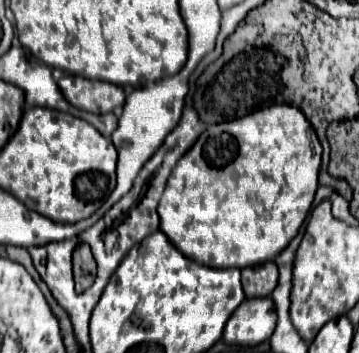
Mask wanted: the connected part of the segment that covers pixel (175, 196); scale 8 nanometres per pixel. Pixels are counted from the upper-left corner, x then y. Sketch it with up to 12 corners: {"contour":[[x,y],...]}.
{"contour":[[298,107],[210,125],[160,229],[200,265],[274,259],[320,153]]}

